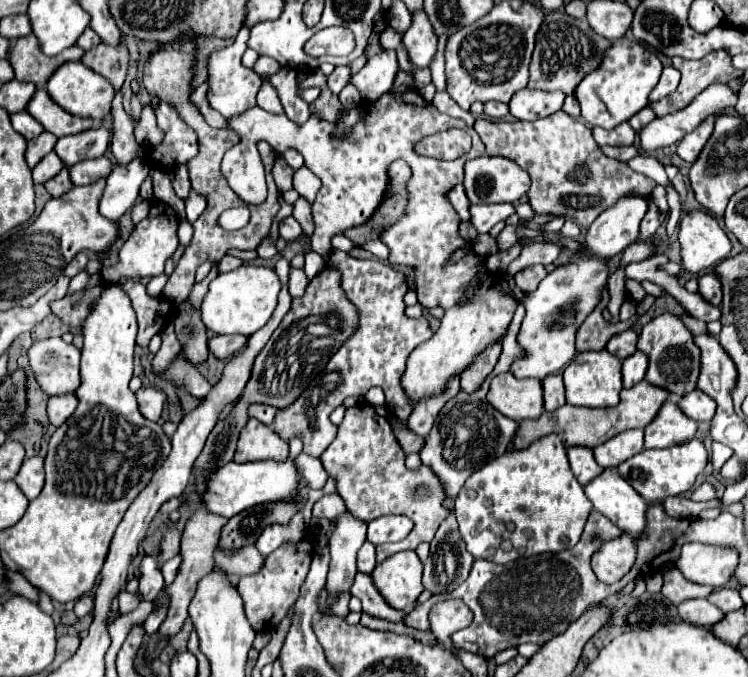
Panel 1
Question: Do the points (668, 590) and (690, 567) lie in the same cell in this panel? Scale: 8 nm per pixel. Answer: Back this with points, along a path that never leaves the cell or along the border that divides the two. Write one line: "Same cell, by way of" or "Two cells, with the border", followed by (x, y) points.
Two cells, with the border (674, 566), (680, 569), (680, 572), (684, 575), (684, 578), (686, 578), (686, 580), (694, 582), (694, 584), (711, 586), (715, 589)

